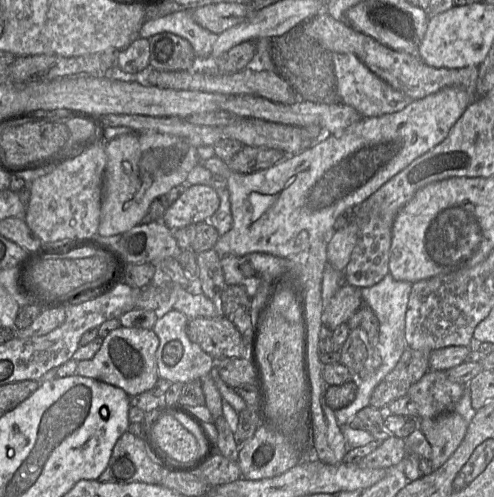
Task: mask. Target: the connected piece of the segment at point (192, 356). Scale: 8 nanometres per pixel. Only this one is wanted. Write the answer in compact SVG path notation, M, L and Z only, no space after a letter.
M166 308L160 312L152 328L159 339L156 350L158 378L163 378L171 383L186 384L194 380L201 380L209 375L215 366L215 359L189 339L188 321L189 318L186 315L173 308Z

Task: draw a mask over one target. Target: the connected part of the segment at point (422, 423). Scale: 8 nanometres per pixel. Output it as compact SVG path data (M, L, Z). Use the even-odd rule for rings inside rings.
M450 410L436 417L419 419L419 428L432 447L431 466L437 470L461 444L468 422L456 410Z

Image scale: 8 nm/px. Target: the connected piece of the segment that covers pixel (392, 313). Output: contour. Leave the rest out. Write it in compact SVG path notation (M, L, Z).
M389 273L377 284L360 288L363 303L372 309L379 322L377 346L382 358L382 363L375 373L361 382L370 381L377 373L383 372L386 374L389 370L392 370L398 363L403 352L408 348L405 342L404 329L411 288L412 283L395 280Z

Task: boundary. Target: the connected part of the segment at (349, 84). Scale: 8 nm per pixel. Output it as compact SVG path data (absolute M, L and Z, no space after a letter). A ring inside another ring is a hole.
M334 52L332 60L341 102L355 108L363 117L376 117L398 112L413 101L408 95L394 89L375 75L355 55Z

